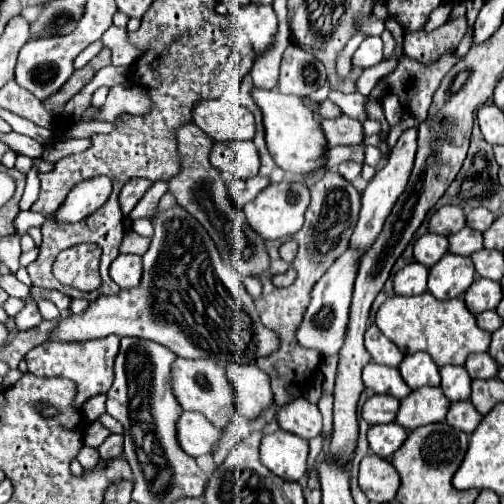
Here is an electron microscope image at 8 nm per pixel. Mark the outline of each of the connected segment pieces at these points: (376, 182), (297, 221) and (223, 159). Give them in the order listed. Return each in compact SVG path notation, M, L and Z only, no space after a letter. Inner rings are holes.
M408 128L396 142L396 146L392 148L386 164L376 172L376 176L368 182L366 190L362 192L362 210L360 210L360 218L358 224L354 228L354 234L350 238L350 248L358 248L358 252L362 252L362 256L370 250L370 244L374 244L374 240L378 238L378 232L382 232L382 224L386 220L386 216L390 214L390 208L394 208L396 200L400 198L400 194L406 188L412 164L414 164L414 154L416 154L416 138L418 138L418 130L416 128Z
M284 180L280 184L270 184L256 196L256 200L246 204L244 216L246 216L246 222L250 224L250 228L254 228L254 232L258 232L264 240L278 240L278 238L292 236L294 232L298 232L302 228L304 212L308 208L308 204L310 204L308 186L300 184L300 182Z
M214 142L210 162L220 172L228 172L238 180L246 180L258 174L260 160L254 144L246 142Z

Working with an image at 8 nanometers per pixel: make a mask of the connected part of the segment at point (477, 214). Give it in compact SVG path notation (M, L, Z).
M474 208L470 214L466 214L466 224L478 232L484 232L494 222L494 214L486 208Z

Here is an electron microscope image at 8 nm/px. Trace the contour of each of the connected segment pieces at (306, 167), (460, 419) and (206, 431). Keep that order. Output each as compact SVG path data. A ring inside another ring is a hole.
M254 86L252 100L262 112L268 152L272 154L274 162L282 170L288 172L288 176L302 178L304 174L325 166L326 138L324 138L324 132L320 128L320 122L312 116L312 110L306 108L298 96L286 96L278 90L262 90Z
M466 400L466 402L454 402L446 414L446 422L466 434L472 434L474 428L480 424L482 414Z
M182 412L176 424L176 436L182 450L198 458L212 452L214 444L222 438L222 430L214 428L200 412Z

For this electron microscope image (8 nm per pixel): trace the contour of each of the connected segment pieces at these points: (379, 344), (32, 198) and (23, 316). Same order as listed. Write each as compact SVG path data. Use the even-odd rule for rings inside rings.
M376 324L368 326L366 330L366 350L370 352L374 362L384 366L398 366L404 358L404 354L380 332Z
M32 166L32 170L28 172L28 178L26 178L26 188L24 188L24 194L20 200L20 208L30 208L38 198L38 190L40 190L38 170Z
M26 304L24 310L14 320L16 320L18 330L30 330L42 322L42 316L40 316L36 304Z

